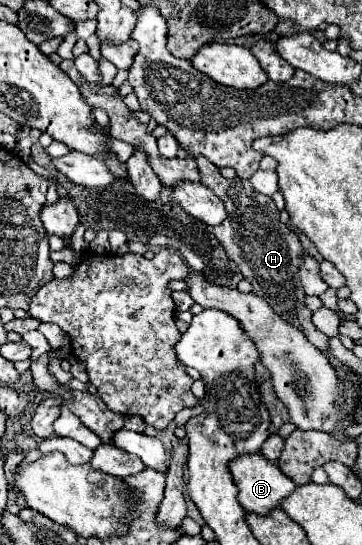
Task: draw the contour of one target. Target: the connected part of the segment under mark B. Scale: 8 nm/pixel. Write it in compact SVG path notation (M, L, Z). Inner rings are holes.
M243 454L243 458L235 458L235 462L231 462L229 470L235 486L239 488L239 504L247 512L263 516L269 510L277 508L279 502L295 490L291 478L287 478L275 466L275 462L269 462L261 454ZM243 464L253 464L253 466L249 466L247 468L249 472L243 474Z

